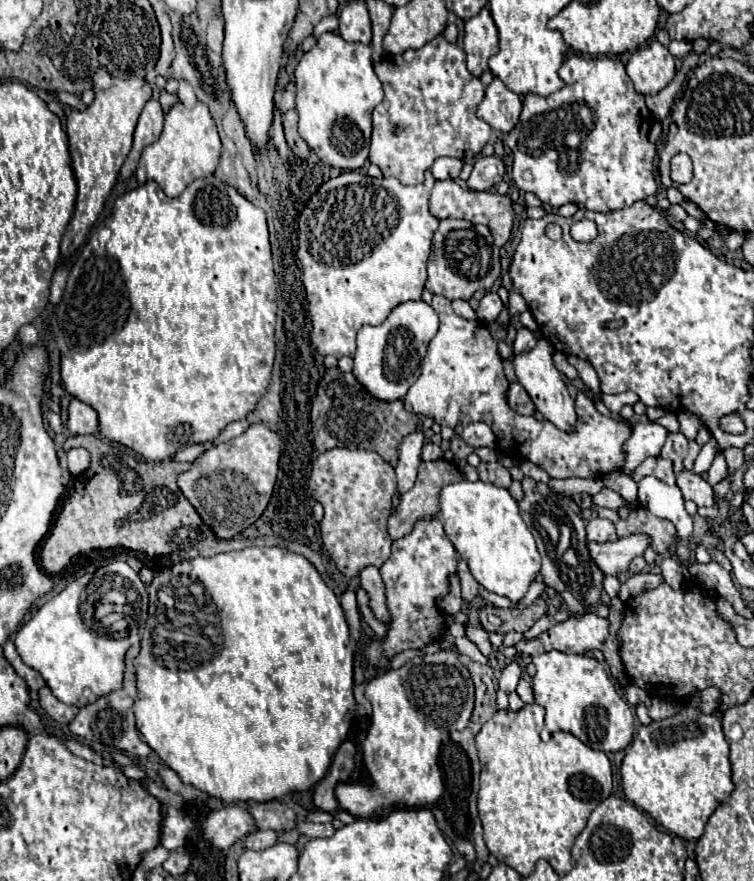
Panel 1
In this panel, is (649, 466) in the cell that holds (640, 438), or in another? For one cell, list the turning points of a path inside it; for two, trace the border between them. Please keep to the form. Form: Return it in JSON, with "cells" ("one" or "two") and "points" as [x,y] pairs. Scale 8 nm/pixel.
{"cells":"two","points":[[630,475],[632,475],[632,473],[634,473],[634,471],[647,458],[650,458],[651,456],[659,456]]}

